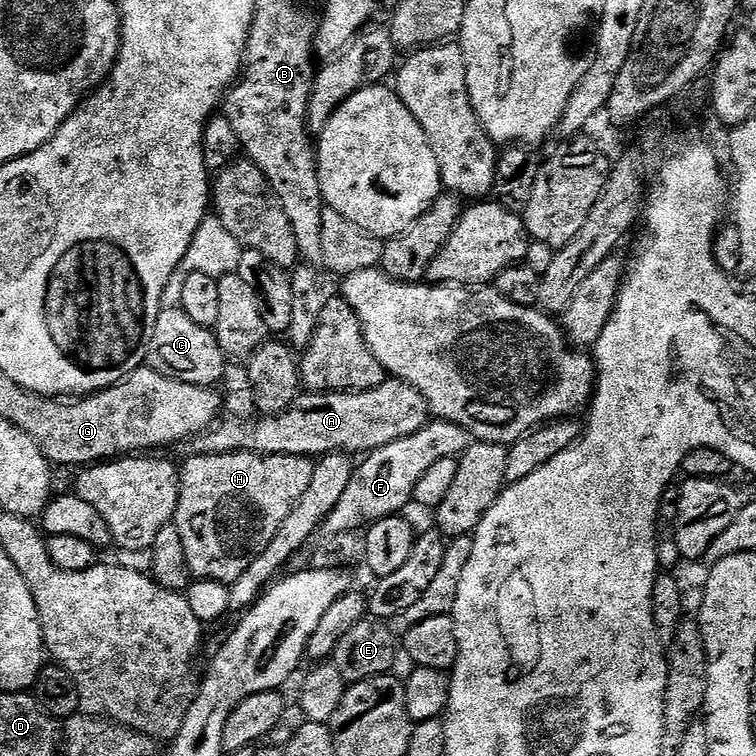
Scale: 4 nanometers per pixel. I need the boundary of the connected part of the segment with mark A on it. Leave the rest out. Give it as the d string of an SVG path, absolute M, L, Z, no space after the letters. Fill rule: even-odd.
M385 379L382 386L365 392L308 392L296 397L278 416L261 415L251 422L221 419L191 441L197 456L224 456L227 452L255 452L261 456L369 454L388 443L414 434L430 420L428 403L405 380Z

